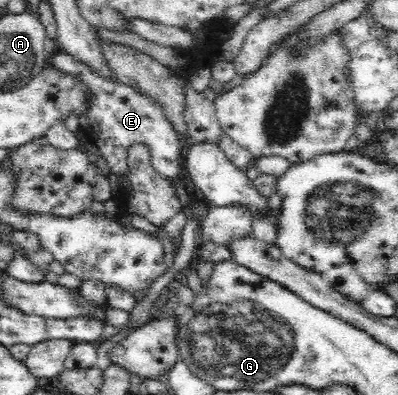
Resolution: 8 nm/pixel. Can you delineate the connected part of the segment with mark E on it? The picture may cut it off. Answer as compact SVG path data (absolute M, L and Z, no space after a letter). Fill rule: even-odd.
M60 46L54 48L49 56L49 65L67 74L76 75L84 80L90 96L90 110L78 119L80 130L88 142L98 148L101 156L106 159L111 172L125 174L127 172L128 150L134 144L141 144L148 149L150 162L154 170L164 179L172 181L180 168L180 144L178 133L172 127L172 122L164 113L164 105L156 99L150 99L138 87L111 80L95 72L81 60L68 54Z

